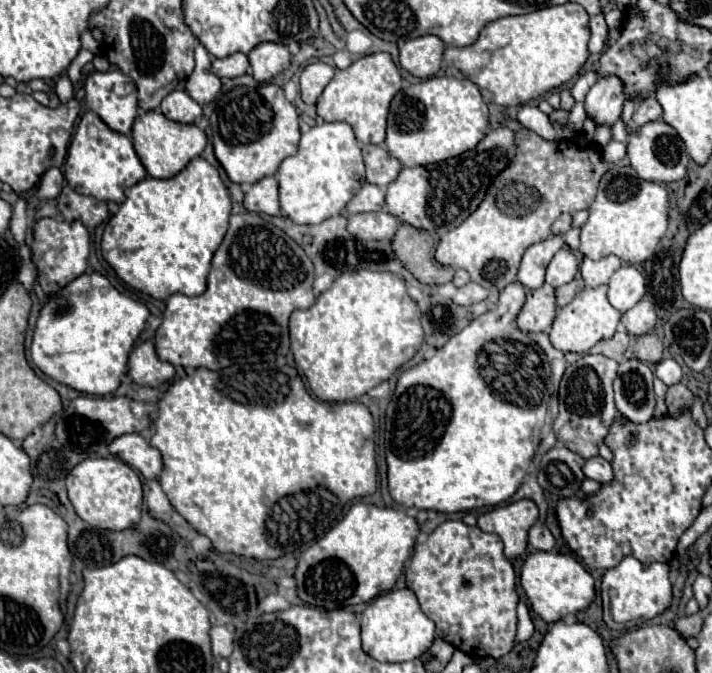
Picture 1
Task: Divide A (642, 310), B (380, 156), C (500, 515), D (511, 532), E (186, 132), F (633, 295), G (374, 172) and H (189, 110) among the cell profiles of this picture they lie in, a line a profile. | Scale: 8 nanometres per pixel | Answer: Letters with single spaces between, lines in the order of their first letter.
A
B G
C D
E
F
H

